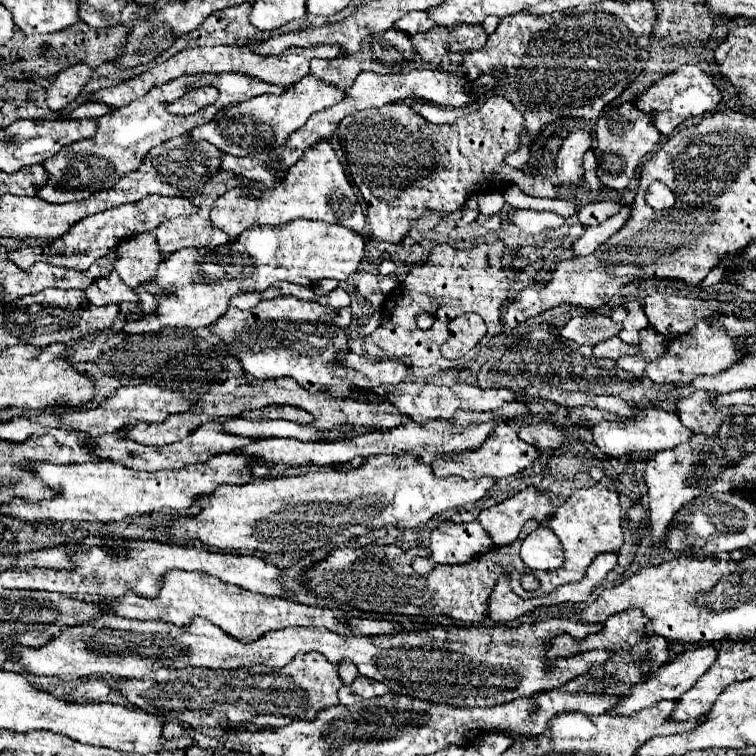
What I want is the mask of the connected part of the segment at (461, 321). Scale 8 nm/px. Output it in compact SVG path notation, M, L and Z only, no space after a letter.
M476 313L460 315L448 323L449 338L441 346L441 353L446 359L458 359L468 353L486 333L484 321Z

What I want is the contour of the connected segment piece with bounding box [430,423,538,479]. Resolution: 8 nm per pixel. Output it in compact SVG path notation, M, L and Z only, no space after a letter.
M500 423L492 429L488 439L472 451L462 451L462 453L450 453L450 455L436 455L430 461L430 469L434 477L448 477L448 475L460 475L464 479L478 479L478 477L492 477L492 479L502 479L516 475L518 471L524 471L532 467L532 463L538 459L538 449L524 443L518 439L516 431L508 423Z

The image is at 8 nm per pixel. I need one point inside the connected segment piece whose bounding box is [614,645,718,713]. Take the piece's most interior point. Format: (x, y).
(674, 678)

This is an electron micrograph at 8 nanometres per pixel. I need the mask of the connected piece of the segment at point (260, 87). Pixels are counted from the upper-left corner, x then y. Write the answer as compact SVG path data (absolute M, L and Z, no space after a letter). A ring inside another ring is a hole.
M242 73L184 75L182 79L174 79L174 81L170 81L170 83L164 83L162 87L154 87L154 91L148 91L146 95L142 95L142 99L136 99L134 103L130 103L130 105L126 105L126 107L122 107L122 109L114 109L114 111L110 111L110 113L98 117L98 119L96 119L98 131L96 131L94 137L84 139L84 141L78 141L78 143L72 143L72 145L64 147L58 155L46 159L46 163L42 163L42 167L44 167L46 173L48 173L48 181L38 189L38 197L44 199L44 201L48 201L48 203L84 201L84 199L88 199L90 195L94 195L94 193L98 193L98 191L104 191L104 189L114 187L116 181L118 181L122 175L134 171L134 169L142 163L144 155L146 155L152 147L164 143L164 141L168 141L168 139L172 139L172 137L186 135L192 127L202 125L202 123L214 119L214 115L220 113L228 103L234 103L234 101L236 101L236 103L248 101L248 99L252 99L252 97L256 97L256 95L264 95L264 93L276 93L276 95L278 95L278 93L282 93L282 91L284 91L282 87L268 85L268 83L260 81L260 79L254 79L254 77L248 77L248 75L242 75ZM202 85L212 85L212 87L216 87L216 89L220 91L220 97L218 97L218 101L216 101L214 105L208 105L208 107L204 107L200 113L186 115L186 117L170 115L170 113L164 109L164 103L166 103L166 101L174 101L174 99L178 99L180 95L184 95L186 91L190 91L190 89L194 89L194 87L202 87Z

